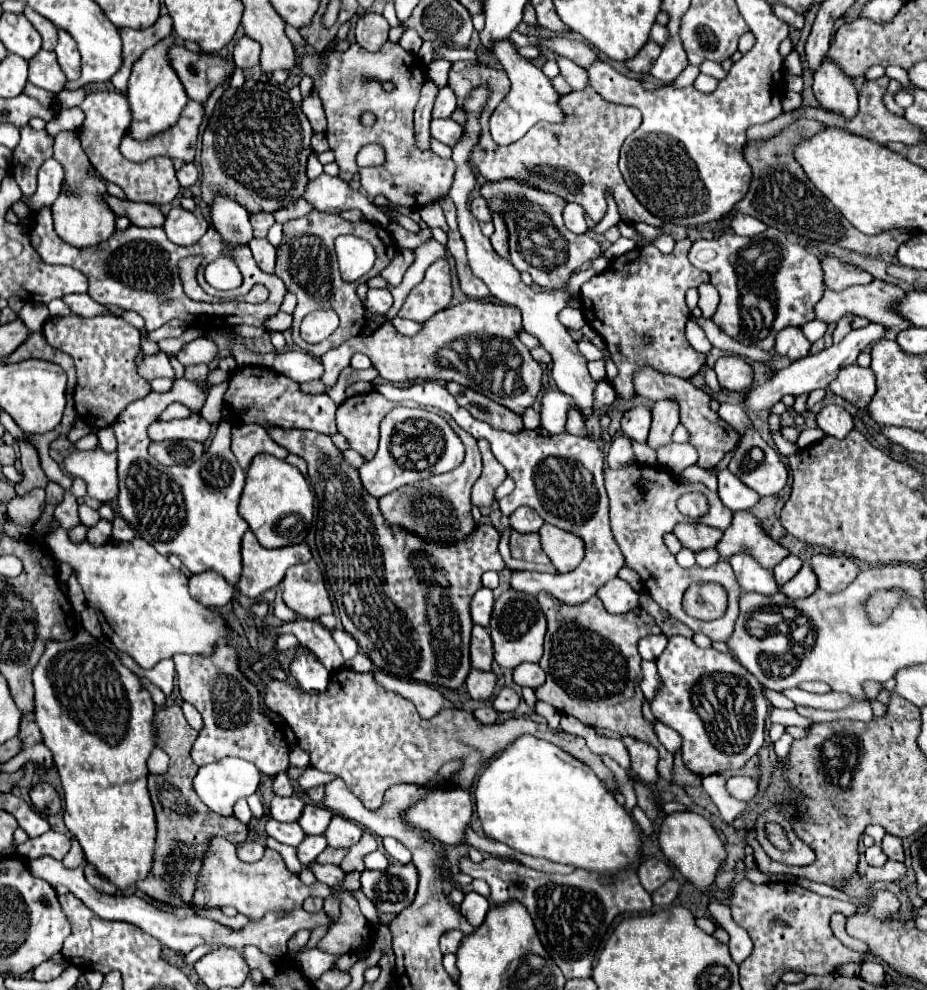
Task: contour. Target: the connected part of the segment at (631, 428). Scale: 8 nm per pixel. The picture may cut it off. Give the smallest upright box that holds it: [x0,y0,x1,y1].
[620,406,652,442]

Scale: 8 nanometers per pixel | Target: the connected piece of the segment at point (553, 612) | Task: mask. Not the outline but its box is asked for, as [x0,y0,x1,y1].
[536,592,674,782]

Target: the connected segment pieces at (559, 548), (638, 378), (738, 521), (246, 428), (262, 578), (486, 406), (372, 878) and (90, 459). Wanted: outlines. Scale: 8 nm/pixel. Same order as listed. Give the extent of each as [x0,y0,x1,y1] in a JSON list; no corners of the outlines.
[[540,524,584,572],[634,368,732,468],[716,512,790,570],[232,424,290,470],[236,530,312,598],[446,382,524,434],[362,864,416,914],[64,446,116,502]]

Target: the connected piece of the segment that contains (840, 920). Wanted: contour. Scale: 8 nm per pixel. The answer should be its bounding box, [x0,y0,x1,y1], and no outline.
[830,914,870,954]

